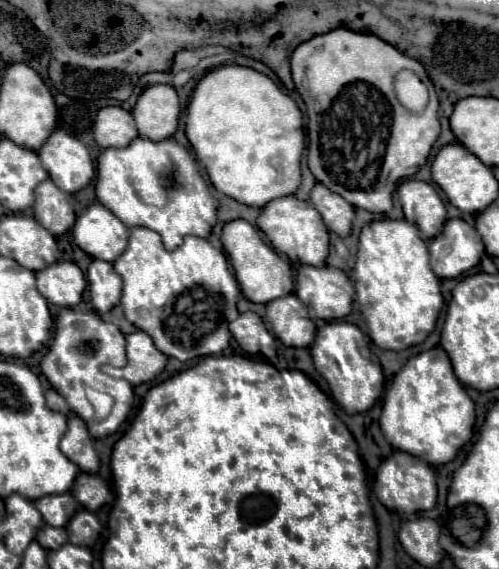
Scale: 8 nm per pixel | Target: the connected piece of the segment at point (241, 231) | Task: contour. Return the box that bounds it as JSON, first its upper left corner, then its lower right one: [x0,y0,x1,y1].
[221,219,293,303]

